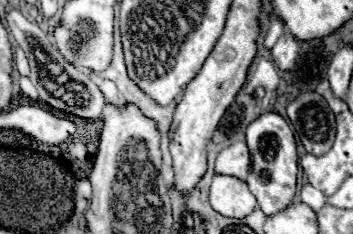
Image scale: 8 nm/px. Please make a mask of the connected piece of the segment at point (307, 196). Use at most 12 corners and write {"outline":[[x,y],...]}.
{"outline":[[310,183],[302,187],[300,197],[314,211],[326,203],[324,193]]}

